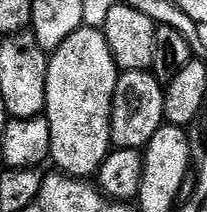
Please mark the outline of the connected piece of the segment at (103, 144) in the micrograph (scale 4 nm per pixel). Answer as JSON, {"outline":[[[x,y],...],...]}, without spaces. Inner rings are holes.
{"outline":[[[100,28],[74,31],[49,59],[44,116],[51,127],[52,164],[67,177],[89,179],[108,159],[113,135],[111,111],[119,70]]]}

